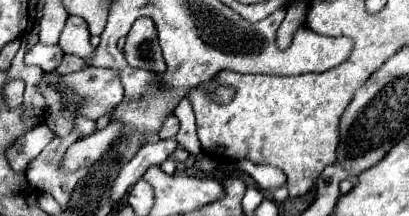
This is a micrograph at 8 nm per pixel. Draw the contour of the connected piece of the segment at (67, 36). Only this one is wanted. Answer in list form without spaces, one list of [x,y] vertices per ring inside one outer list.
[[[70,16],[66,20],[66,26],[60,34],[58,44],[64,50],[64,54],[74,54],[74,56],[80,56],[80,58],[92,58],[94,52],[96,52],[96,48],[92,48],[92,44],[90,44],[88,26],[78,16]]]

